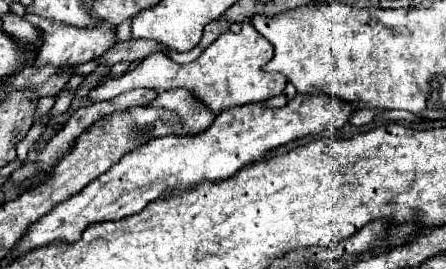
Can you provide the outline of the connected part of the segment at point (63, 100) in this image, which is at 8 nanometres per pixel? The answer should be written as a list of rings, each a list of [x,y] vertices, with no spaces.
[[[61,91],[61,93],[57,95],[57,101],[55,101],[55,107],[53,107],[51,115],[57,115],[57,113],[67,111],[67,109],[69,109],[71,99],[73,99],[73,93],[69,93],[69,91]]]

